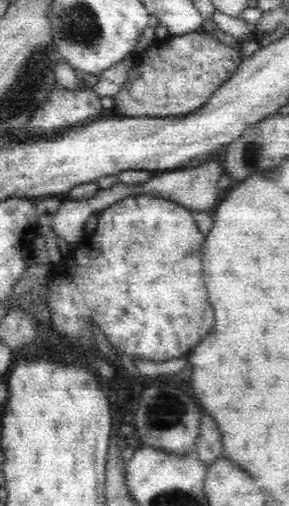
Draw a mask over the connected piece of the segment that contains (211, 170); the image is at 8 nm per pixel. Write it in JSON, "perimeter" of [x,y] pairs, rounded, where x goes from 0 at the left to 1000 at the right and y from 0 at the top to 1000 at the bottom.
{"perimeter":[[[730,318],[685,330],[630,332],[626,336],[592,340],[550,340],[488,366],[426,368],[419,364],[391,364],[377,372],[343,372],[349,375],[349,411],[363,411],[391,395],[405,395],[405,391],[426,389],[429,385],[509,379],[522,383],[540,381],[543,385],[557,385],[557,389],[606,395],[654,415],[716,423],[737,435],[740,427],[751,425],[744,419],[758,403],[758,391],[772,391],[775,387],[775,377],[758,374],[754,368],[754,356],[768,338],[751,318]]]}

